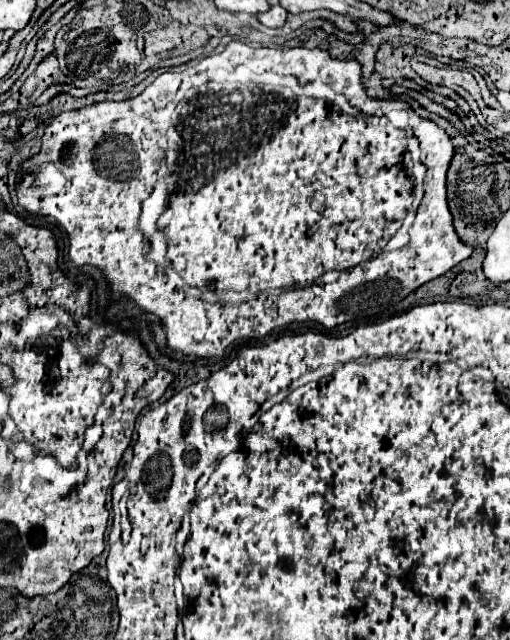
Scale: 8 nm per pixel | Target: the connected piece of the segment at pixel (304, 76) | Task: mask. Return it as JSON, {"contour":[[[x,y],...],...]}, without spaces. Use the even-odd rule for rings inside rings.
{"contour":[[[234,40],[220,54],[193,61],[184,70],[160,74],[136,98],[124,102],[102,102],[98,106],[86,106],[84,110],[62,112],[56,116],[42,136],[40,154],[26,162],[38,164],[38,168],[36,172],[22,174],[20,188],[32,184],[46,172],[44,168],[58,168],[60,186],[54,192],[34,190],[34,198],[18,198],[18,204],[28,212],[56,218],[70,236],[70,260],[76,266],[98,266],[106,274],[114,296],[126,294],[140,304],[140,308],[160,316],[170,348],[184,354],[196,354],[200,358],[214,358],[238,338],[262,338],[272,328],[292,324],[294,320],[314,320],[326,328],[334,328],[342,322],[378,314],[380,308],[400,302],[422,284],[446,274],[450,268],[470,258],[472,248],[462,246],[460,238],[456,238],[456,232],[452,230],[452,214],[446,204],[446,172],[452,154],[454,146],[448,134],[434,122],[418,118],[409,105],[392,111],[390,100],[368,98],[360,80],[360,64],[356,60],[334,60],[320,48],[252,48]],[[194,96],[196,106],[192,106],[192,102],[190,106],[180,104]],[[347,104],[352,107],[352,113],[358,110],[362,114],[348,116]],[[173,114],[180,140],[176,162],[172,164],[176,184],[170,186],[170,192],[174,194],[168,194],[164,180],[160,180],[154,188],[154,176],[164,160],[168,145],[165,135],[173,124]],[[405,115],[409,115],[409,128],[407,131],[398,130],[405,124]],[[412,162],[422,162],[426,166],[426,180],[424,198],[416,210],[414,224],[408,230],[410,242],[402,250],[382,252],[372,258],[400,230],[402,220],[412,206]],[[192,170],[196,176],[184,180],[184,176]],[[168,196],[170,212],[164,212]],[[326,270],[342,272],[336,282],[322,282],[318,276]],[[270,288],[288,290],[278,294],[260,294],[244,304],[221,303],[221,292],[248,290],[258,294]]]}

